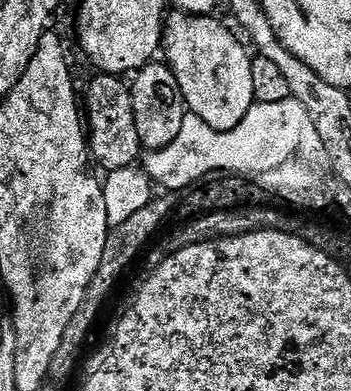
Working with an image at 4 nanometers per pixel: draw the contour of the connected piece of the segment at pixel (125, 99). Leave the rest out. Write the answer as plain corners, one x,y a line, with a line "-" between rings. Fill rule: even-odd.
101,73
89,85
89,90
83,93
83,113
87,118
87,144
94,162
102,165
105,171
136,166
143,153
143,146
139,139
139,127
135,125
135,111
133,110
133,95
128,84
125,85
120,76
112,73

